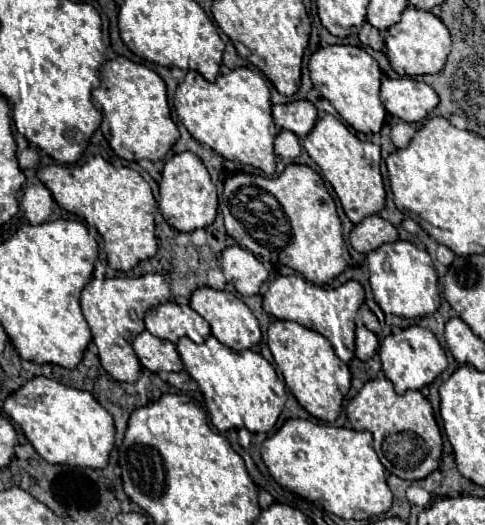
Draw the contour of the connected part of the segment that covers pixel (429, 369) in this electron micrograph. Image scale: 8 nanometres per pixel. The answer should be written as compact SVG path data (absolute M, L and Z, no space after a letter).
M409 326L401 330L399 334L389 334L381 342L379 356L381 356L385 376L393 382L395 392L399 394L407 390L421 390L423 386L431 384L447 368L447 356L443 348L439 346L435 334L429 328L421 328L421 326Z

